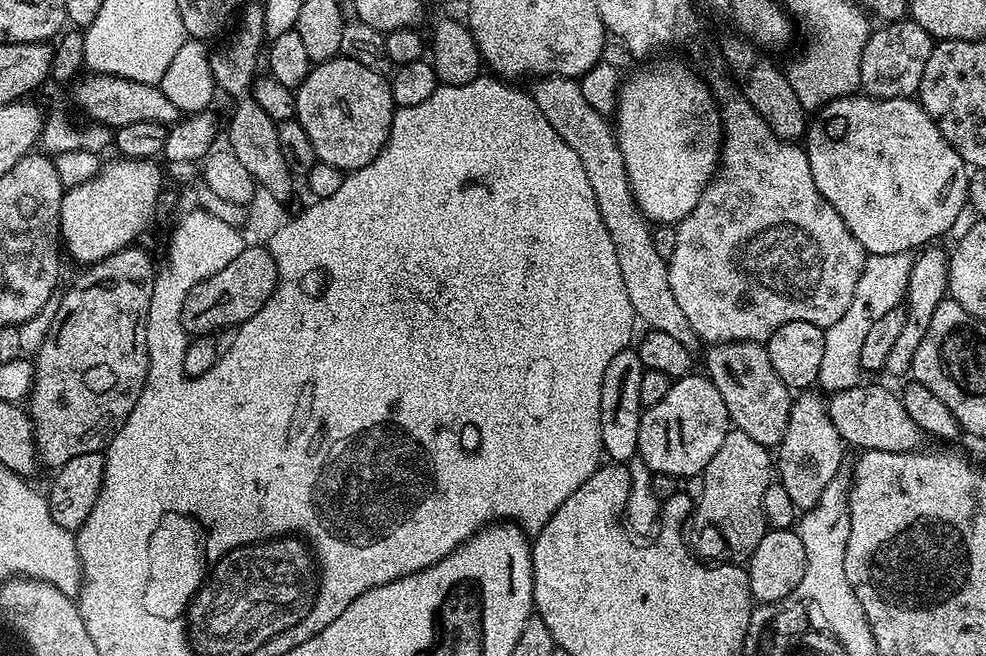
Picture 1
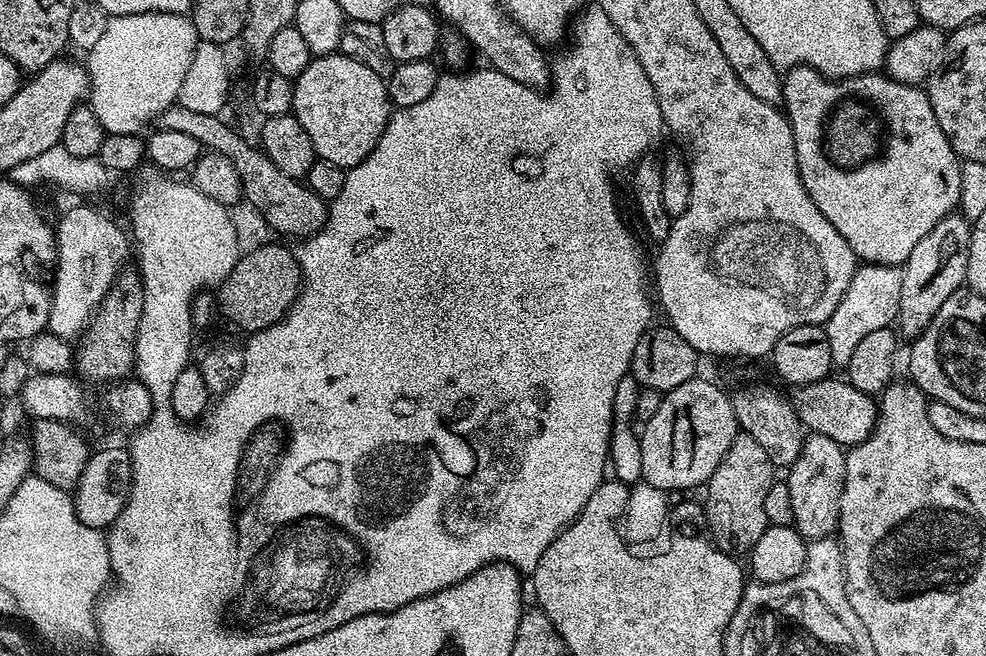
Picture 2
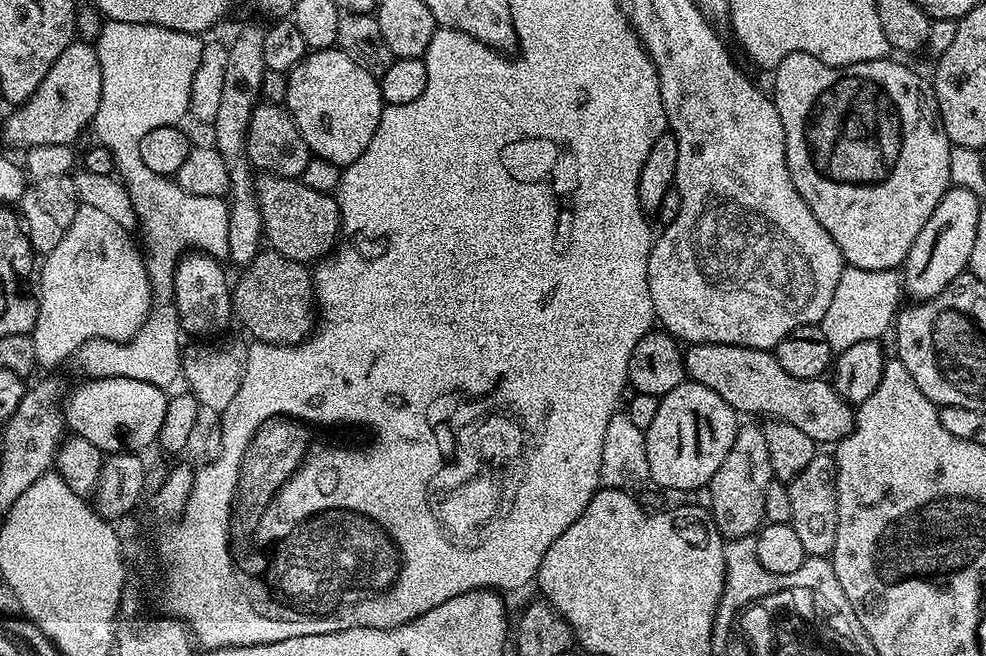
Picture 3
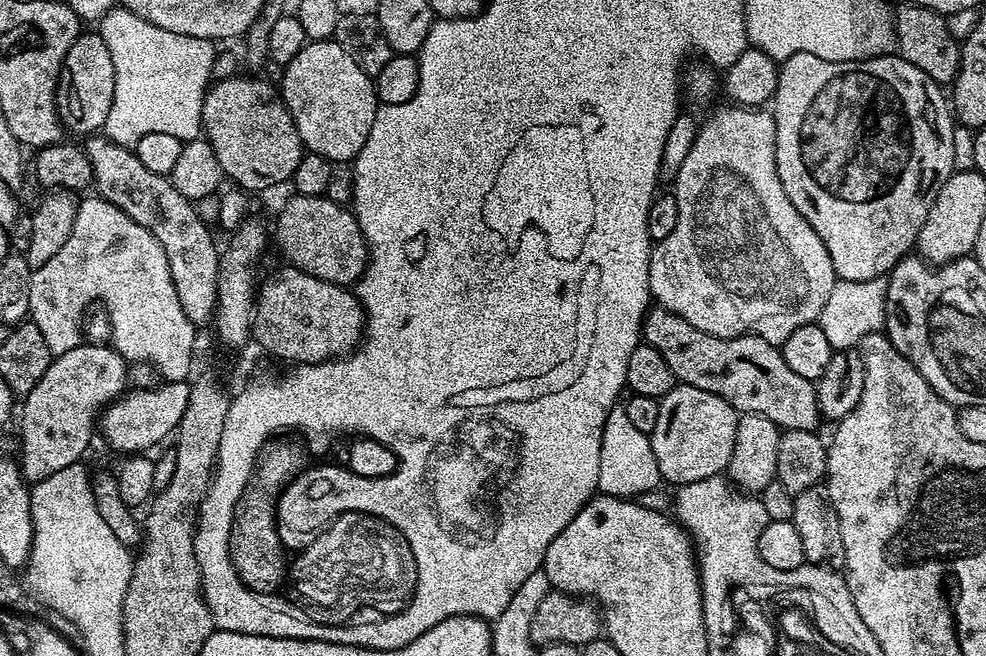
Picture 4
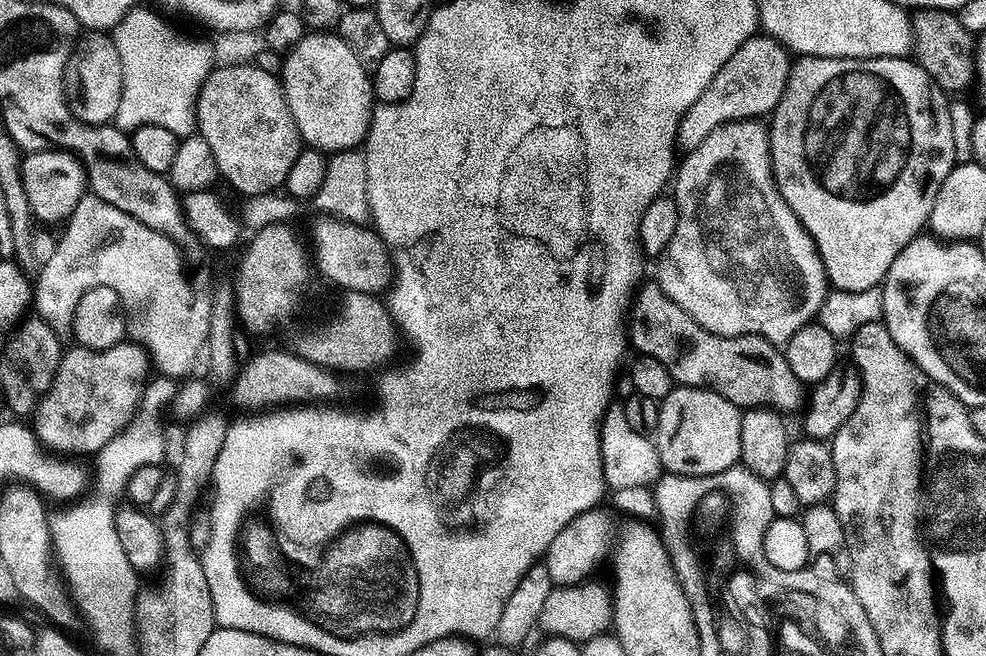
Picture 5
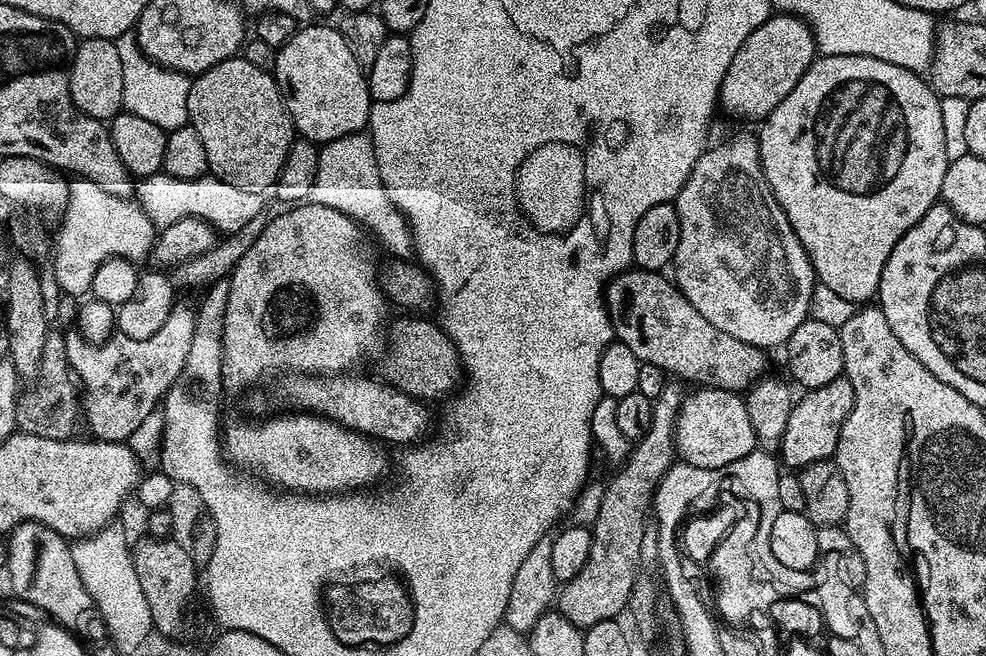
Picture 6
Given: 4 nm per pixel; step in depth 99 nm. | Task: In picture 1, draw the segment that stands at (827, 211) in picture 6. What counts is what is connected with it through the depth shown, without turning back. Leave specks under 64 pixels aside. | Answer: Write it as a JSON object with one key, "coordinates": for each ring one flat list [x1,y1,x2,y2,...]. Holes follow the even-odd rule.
{"coordinates":[[853,94,844,96,840,100,831,100,811,117,806,133,806,151,810,162,810,174,814,174,814,186,818,186,822,198,826,198,826,202,830,202,830,206,834,206,834,210,838,210,842,222,846,222,850,234,854,234,854,238,858,238,858,242,864,247,868,256,898,254,899,252,911,253,912,248,920,250,939,241,936,239,940,235,943,237,950,230,950,226,954,226,954,218,958,218,958,210,962,210,962,206,969,203,969,165,965,164,964,159,952,149,950,142,946,142,946,138,942,138,938,126,930,118,930,114,926,114,924,107,912,98,896,97,881,100,867,94]]}

